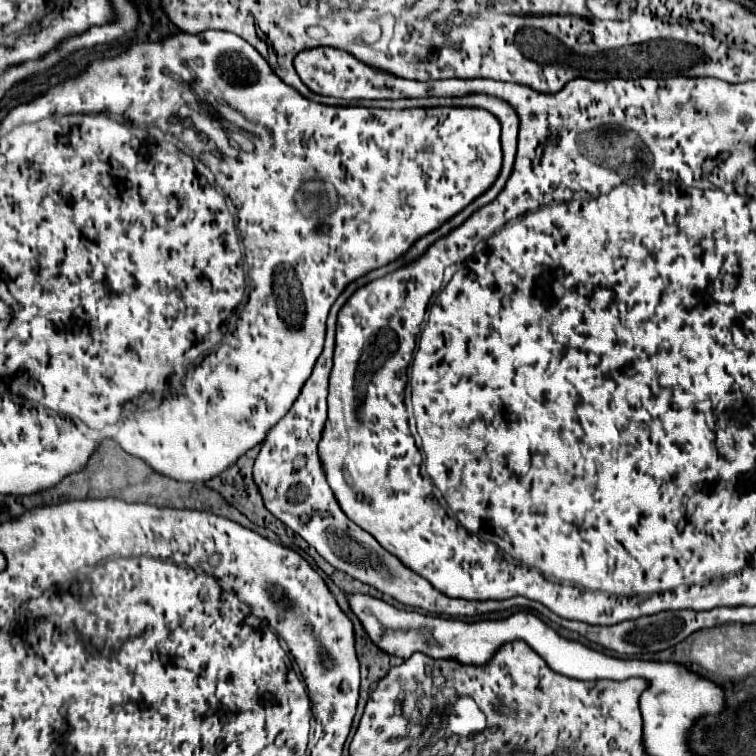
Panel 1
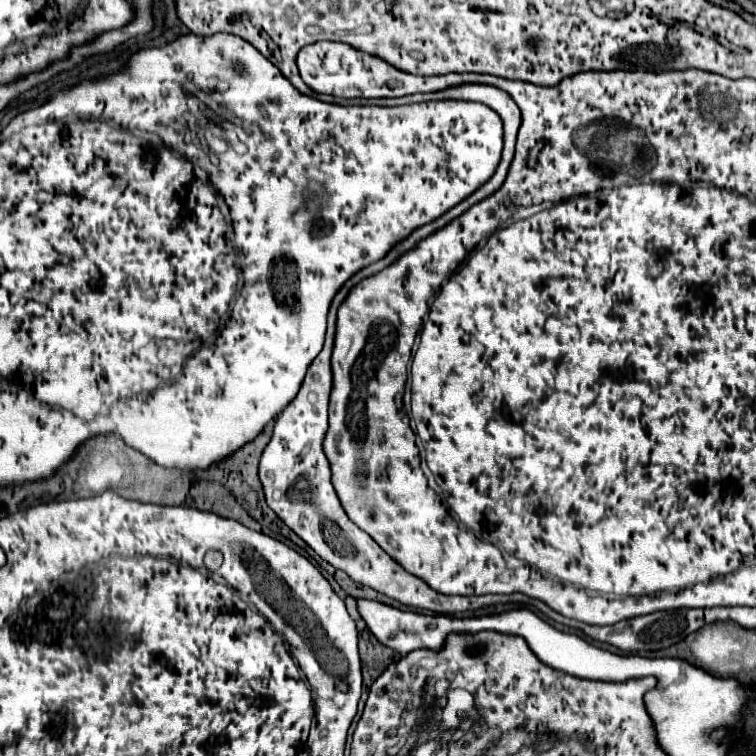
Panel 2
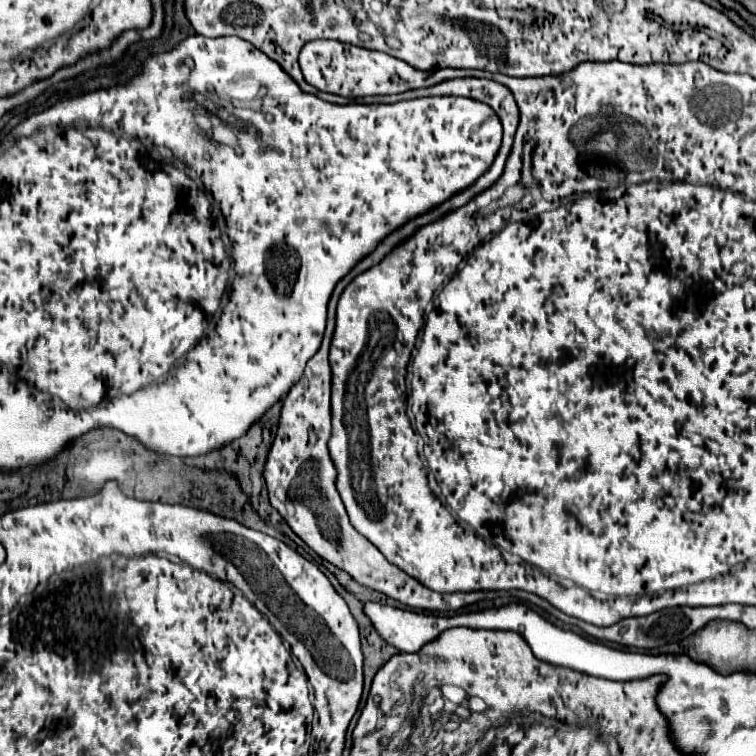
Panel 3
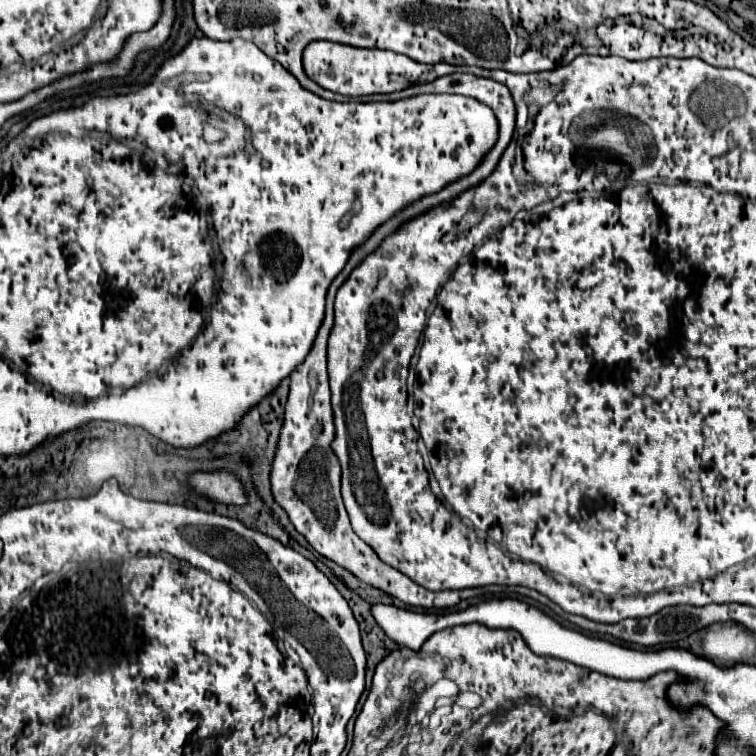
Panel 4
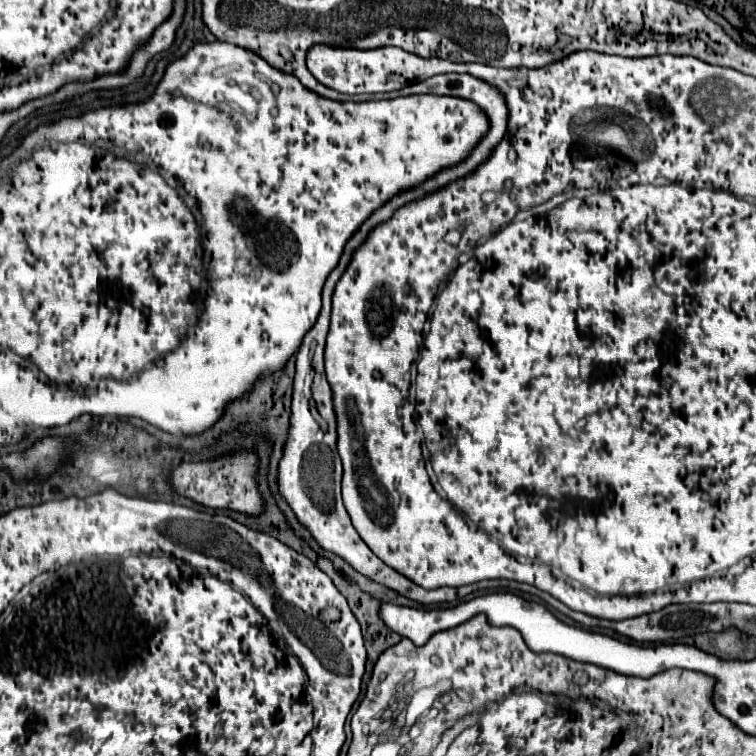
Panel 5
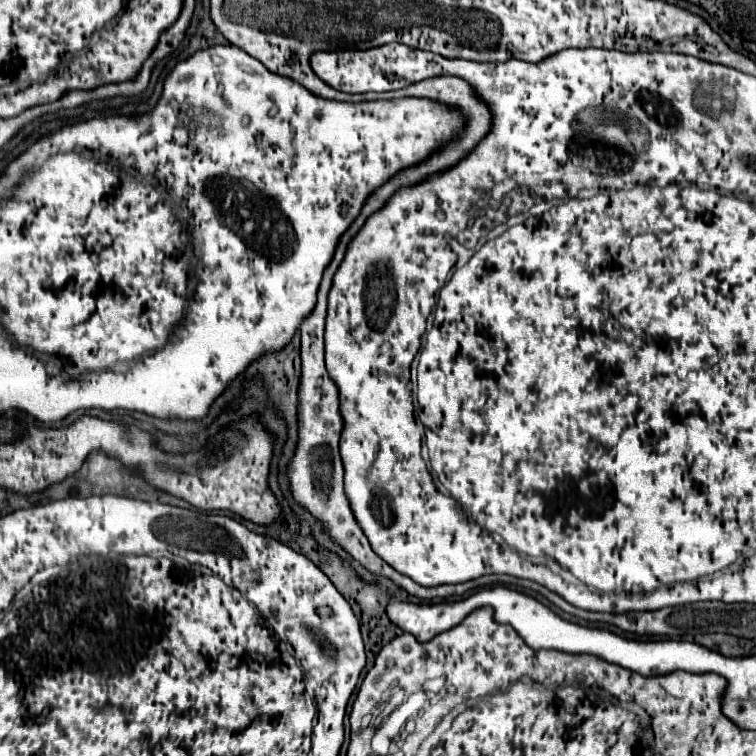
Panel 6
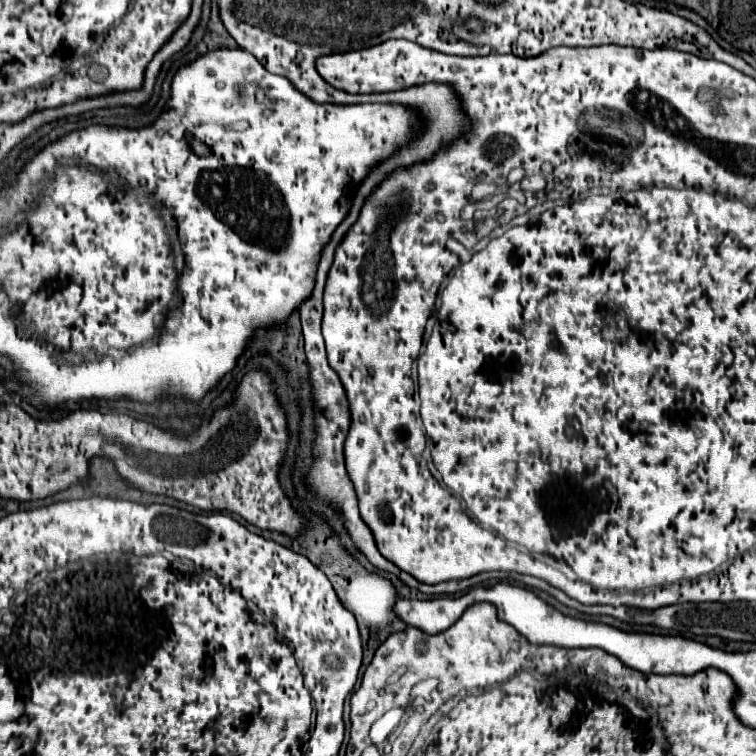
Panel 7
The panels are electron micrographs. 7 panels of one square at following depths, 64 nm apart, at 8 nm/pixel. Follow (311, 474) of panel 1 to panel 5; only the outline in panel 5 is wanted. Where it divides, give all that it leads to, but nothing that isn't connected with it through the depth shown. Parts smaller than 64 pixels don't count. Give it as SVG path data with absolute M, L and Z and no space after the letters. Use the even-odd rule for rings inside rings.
M332 270L328 274L324 290L322 290L322 310L318 314L316 324L306 332L300 344L300 350L298 350L294 394L292 394L290 438L286 442L286 450L280 460L280 470L278 470L280 492L288 500L298 520L310 528L312 536L318 540L318 544L324 550L330 550L342 556L350 566L354 566L360 574L368 576L370 580L382 582L410 600L422 598L422 602L426 602L426 598L430 598L430 590L420 588L418 584L410 582L406 576L386 566L366 546L366 542L362 542L342 502L342 494L340 494L342 464L340 464L340 456L336 450L336 414L334 414L334 404L332 404L332 390L324 374L324 342L326 342L328 326L330 326L330 306L332 306L330 298L340 276L342 276L340 270Z

